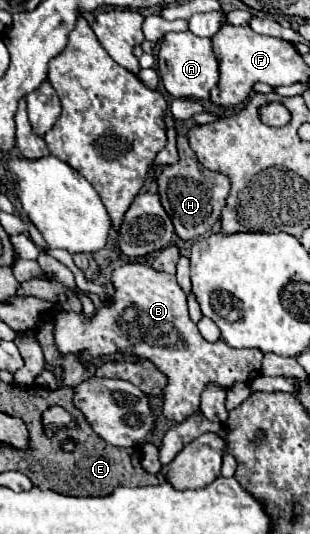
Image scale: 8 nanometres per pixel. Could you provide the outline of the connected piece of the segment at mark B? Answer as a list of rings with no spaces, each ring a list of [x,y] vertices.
[[[134,262],[134,264],[124,264],[124,266],[116,268],[112,274],[112,282],[116,288],[114,296],[112,296],[112,304],[100,308],[90,320],[84,320],[82,314],[72,314],[72,312],[70,314],[68,312],[54,314],[54,342],[62,354],[86,352],[88,356],[96,358],[96,356],[116,354],[116,352],[128,352],[128,354],[152,360],[168,376],[168,386],[166,386],[164,398],[162,398],[162,402],[164,402],[162,412],[166,418],[170,418],[174,422],[186,420],[200,406],[200,394],[206,384],[216,382],[228,390],[234,386],[234,382],[248,384],[260,374],[262,352],[250,350],[250,348],[244,348],[244,350],[230,348],[224,340],[210,344],[208,340],[202,338],[196,324],[188,318],[186,294],[178,286],[176,276],[156,272],[152,266]]]

